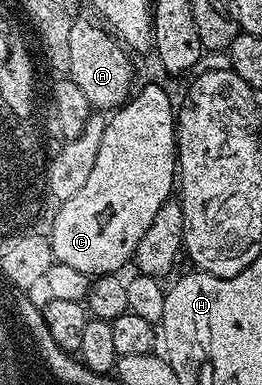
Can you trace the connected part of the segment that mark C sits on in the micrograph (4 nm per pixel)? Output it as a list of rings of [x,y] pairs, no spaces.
[[[146,84],[142,89],[140,88],[107,119],[106,129],[100,138],[100,150],[96,153],[96,163],[92,165],[92,175],[88,177],[87,184],[77,194],[72,194],[72,198],[59,203],[58,212],[52,217],[54,225],[48,229],[55,261],[64,266],[72,266],[75,270],[80,270],[91,278],[121,273],[123,271],[121,268],[133,261],[134,251],[140,246],[140,238],[144,238],[148,226],[152,226],[152,218],[156,218],[156,214],[160,214],[160,206],[164,206],[167,200],[171,199],[173,192],[170,191],[173,188],[175,191],[176,188],[176,104],[170,101],[169,94],[158,84]]]

